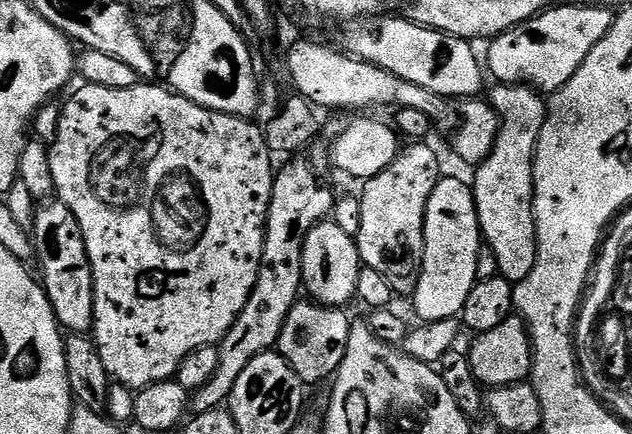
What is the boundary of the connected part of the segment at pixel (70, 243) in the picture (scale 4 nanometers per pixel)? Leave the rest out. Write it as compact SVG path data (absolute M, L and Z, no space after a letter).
M51 200L40 206L43 207L35 214L33 241L37 249L37 262L43 265L41 285L47 292L47 299L51 301L51 307L60 327L73 334L87 334L95 324L95 271L91 269L91 261L87 255L83 233L73 216L73 212L65 203Z

